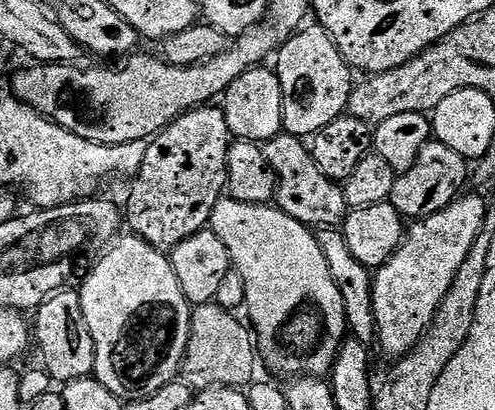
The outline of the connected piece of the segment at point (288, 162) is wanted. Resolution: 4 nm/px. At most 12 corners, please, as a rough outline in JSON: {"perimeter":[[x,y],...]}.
{"perimeter":[[281,132],[262,143],[278,209],[308,228],[342,227],[344,187],[308,143]]}

